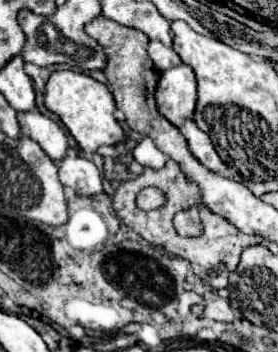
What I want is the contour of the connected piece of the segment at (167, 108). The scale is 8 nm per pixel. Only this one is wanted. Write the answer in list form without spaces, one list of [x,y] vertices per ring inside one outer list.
[[[180,64],[162,72],[156,86],[158,112],[174,126],[184,124],[194,116],[196,108],[196,78],[190,66]]]

